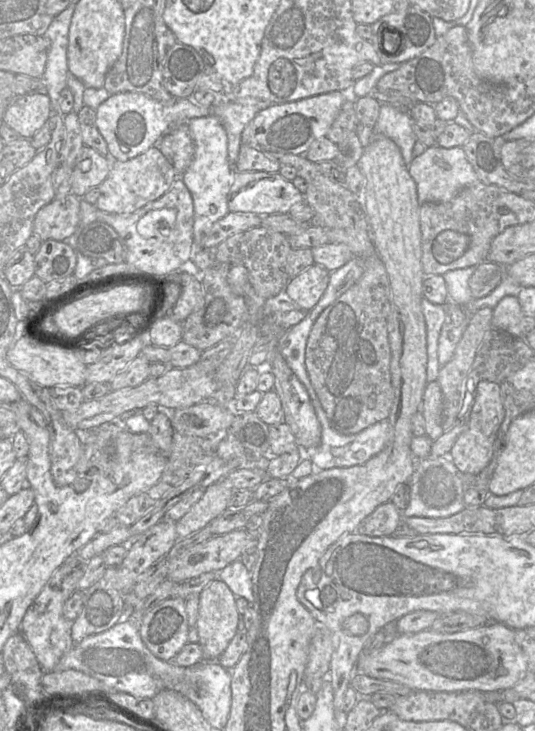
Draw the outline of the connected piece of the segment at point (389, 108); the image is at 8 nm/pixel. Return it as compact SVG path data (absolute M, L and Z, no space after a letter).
M382 104L375 126L375 133L381 133L397 144L407 168L414 159L412 151L417 141L412 120L409 112L401 111L391 104Z

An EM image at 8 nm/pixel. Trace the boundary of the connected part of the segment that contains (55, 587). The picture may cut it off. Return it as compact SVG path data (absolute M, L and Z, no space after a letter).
M78 553L69 556L53 573L23 617L19 632L33 650L44 672L56 670L60 659L74 646L73 621L64 617L63 606L76 591L78 581L84 575L87 566L88 560L80 557Z

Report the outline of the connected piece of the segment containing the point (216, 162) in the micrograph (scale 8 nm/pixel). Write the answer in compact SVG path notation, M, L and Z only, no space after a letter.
M209 115L185 121L194 141L195 153L188 169L178 178L184 182L191 193L194 204L193 238L194 251L203 249L203 239L213 224L227 215L228 193L234 181L234 166L228 160L228 139L218 117Z

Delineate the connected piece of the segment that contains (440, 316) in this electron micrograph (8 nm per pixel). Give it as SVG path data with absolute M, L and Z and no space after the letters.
M427 298L421 300L422 312L426 323L427 333L427 383L437 380L440 364L438 361L438 339L444 322L448 319L445 309L430 302Z

